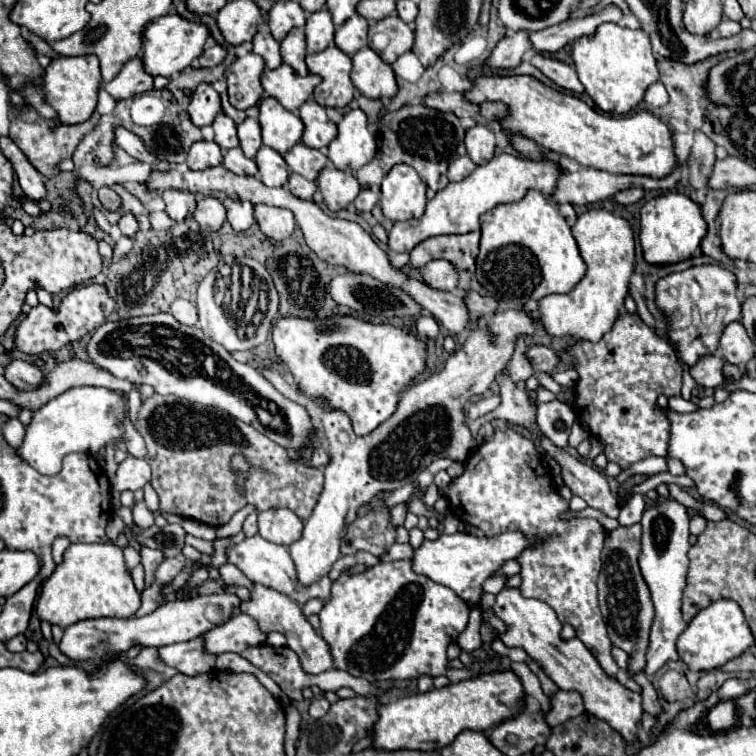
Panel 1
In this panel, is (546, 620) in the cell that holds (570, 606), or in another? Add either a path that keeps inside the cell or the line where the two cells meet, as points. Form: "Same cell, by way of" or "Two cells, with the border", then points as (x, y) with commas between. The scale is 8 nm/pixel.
Two cells, with the border (519, 589), (524, 597), (544, 601), (544, 603), (550, 605), (563, 624)

